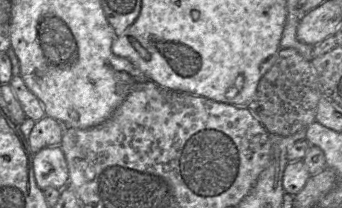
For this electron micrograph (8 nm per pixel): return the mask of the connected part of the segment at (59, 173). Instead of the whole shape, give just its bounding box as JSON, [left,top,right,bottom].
[33,146,68,190]

